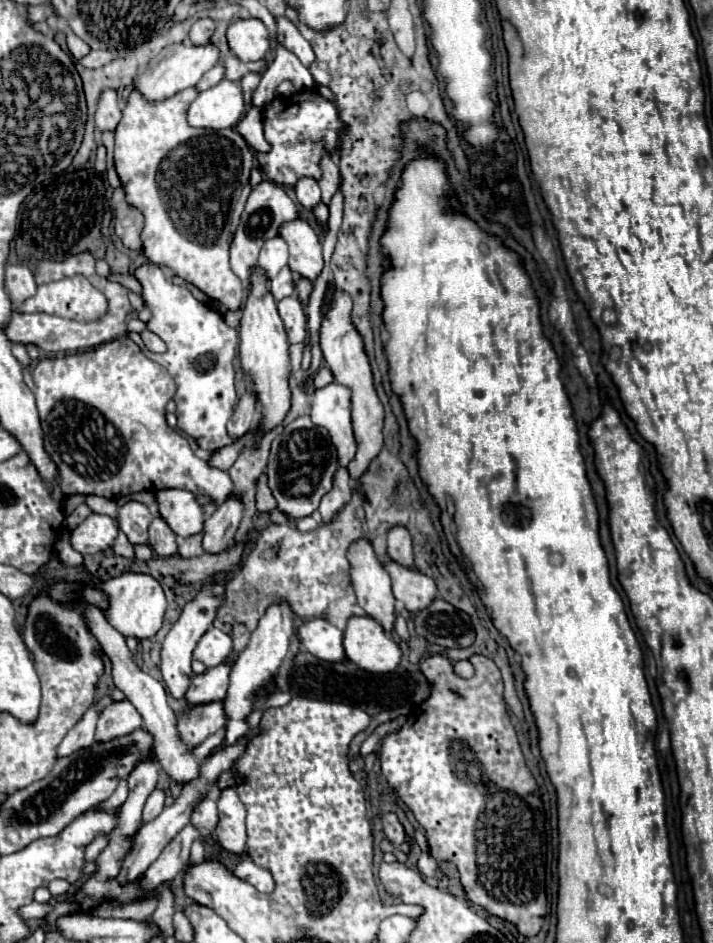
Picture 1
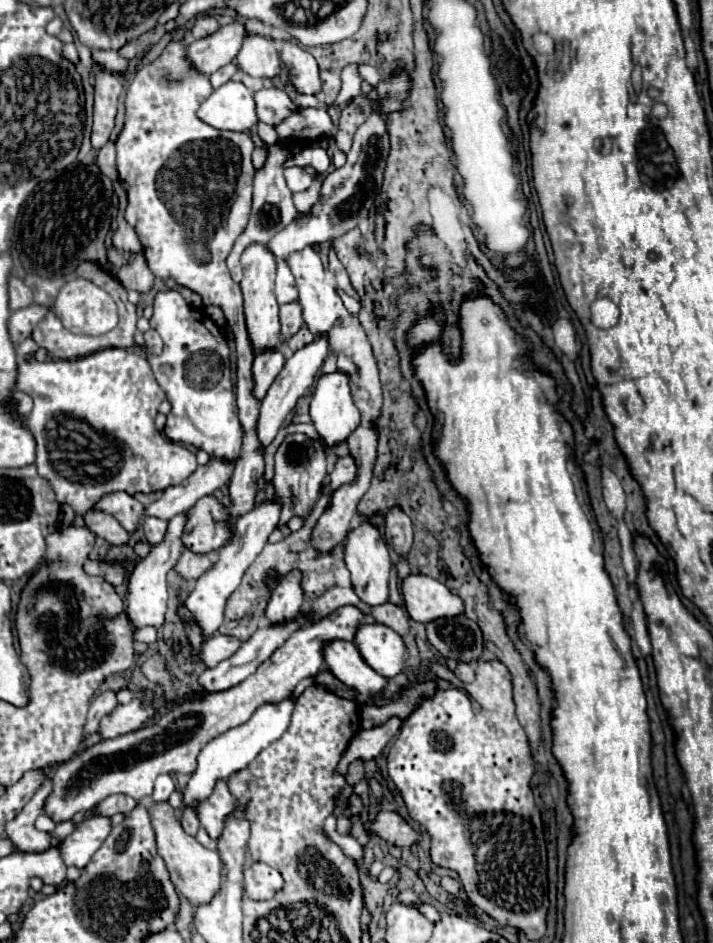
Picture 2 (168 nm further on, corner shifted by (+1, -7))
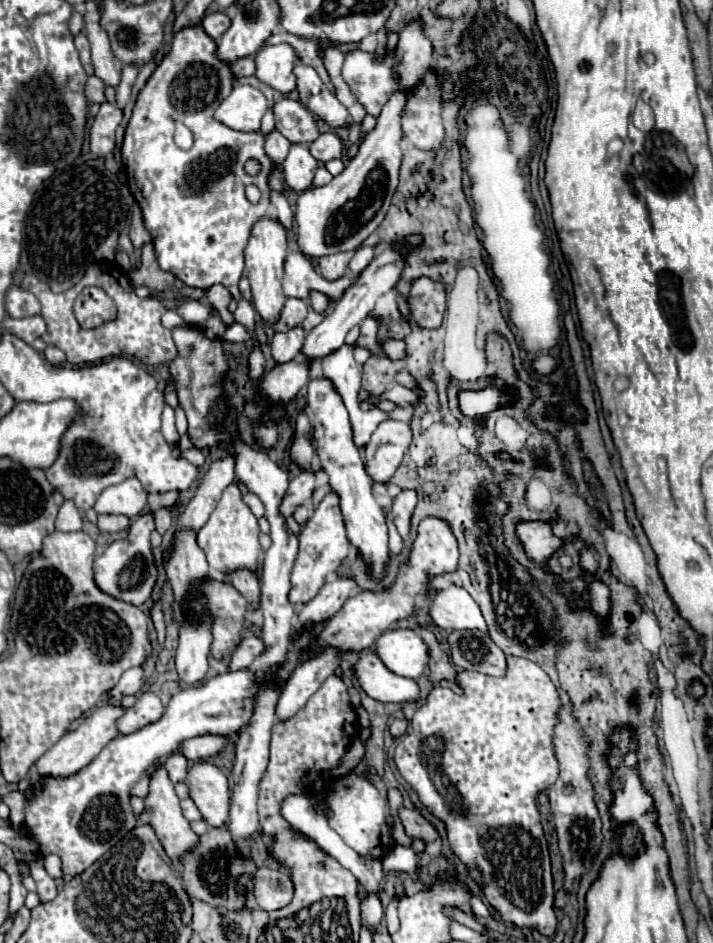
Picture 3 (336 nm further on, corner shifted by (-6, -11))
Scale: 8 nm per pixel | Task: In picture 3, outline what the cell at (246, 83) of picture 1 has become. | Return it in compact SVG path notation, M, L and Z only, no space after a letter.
M281 98L273 104L275 128L291 142L311 144L319 138L319 128L313 114L293 98Z

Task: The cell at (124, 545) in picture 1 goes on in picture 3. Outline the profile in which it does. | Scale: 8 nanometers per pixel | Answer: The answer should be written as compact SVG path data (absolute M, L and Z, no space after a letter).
M101 514L97 518L97 526L101 532L117 532L129 528L129 518L123 514Z

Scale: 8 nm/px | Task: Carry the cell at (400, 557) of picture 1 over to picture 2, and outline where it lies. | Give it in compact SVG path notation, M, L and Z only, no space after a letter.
M392 508L386 514L384 538L386 538L388 546L394 548L396 554L404 556L410 552L410 548L412 548L412 522L400 508Z

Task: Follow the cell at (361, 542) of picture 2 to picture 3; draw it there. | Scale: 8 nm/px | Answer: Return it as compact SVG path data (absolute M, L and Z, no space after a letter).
M313 378L307 384L307 412L313 424L313 438L317 446L317 454L321 460L321 468L329 476L329 484L333 492L339 496L341 512L345 518L345 528L349 542L355 544L359 554L369 562L369 574L373 578L385 576L385 564L389 560L389 546L387 546L387 524L381 506L377 504L371 492L371 478L365 470L363 458L359 448L353 442L353 428L349 422L347 408L327 378Z

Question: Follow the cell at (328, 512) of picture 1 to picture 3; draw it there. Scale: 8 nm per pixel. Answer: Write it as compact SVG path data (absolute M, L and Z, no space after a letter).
M385 420L373 432L369 446L365 448L365 468L375 482L387 482L399 468L413 432L409 424L397 420Z

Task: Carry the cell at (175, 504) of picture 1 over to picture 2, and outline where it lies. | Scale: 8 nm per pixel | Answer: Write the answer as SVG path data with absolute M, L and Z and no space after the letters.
M204 496L188 510L188 524L184 528L184 546L192 552L208 554L212 550L220 550L230 540L232 532L234 532L234 522L226 514L224 506L214 496Z

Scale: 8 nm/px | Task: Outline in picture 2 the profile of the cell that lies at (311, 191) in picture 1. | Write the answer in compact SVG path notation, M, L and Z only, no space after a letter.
M286 168L284 170L284 178L286 178L286 184L292 192L304 192L312 186L312 178L308 176L308 172L304 168Z

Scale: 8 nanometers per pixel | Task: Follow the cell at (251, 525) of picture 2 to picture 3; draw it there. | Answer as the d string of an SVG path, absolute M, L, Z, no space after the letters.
M299 472L291 482L289 482L289 488L287 488L287 494L283 498L283 504L281 504L281 514L287 518L295 512L297 506L305 504L315 492L315 472Z

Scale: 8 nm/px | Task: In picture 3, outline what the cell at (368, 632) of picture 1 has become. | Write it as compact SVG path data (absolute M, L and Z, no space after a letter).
M409 628L381 634L375 644L375 650L383 664L399 676L419 678L429 664L427 644L417 632Z

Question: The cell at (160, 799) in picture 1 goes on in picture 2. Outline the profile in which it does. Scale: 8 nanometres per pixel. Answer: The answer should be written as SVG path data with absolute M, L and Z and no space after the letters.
M162 774L156 784L154 784L154 792L152 792L152 802L160 804L160 802L168 802L168 796L174 792L174 778L168 774Z

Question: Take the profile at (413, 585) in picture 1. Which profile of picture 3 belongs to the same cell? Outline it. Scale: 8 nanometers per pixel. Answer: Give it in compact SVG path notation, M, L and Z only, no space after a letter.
M449 586L433 596L431 604L433 622L443 630L481 630L487 632L485 618L477 602L465 588Z

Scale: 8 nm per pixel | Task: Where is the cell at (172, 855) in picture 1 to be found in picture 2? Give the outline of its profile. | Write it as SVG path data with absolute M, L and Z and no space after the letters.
M186 808L184 814L182 814L182 818L180 818L180 824L182 824L182 828L184 828L186 834L196 836L196 832L200 828L200 820L196 816L196 810L194 808Z

